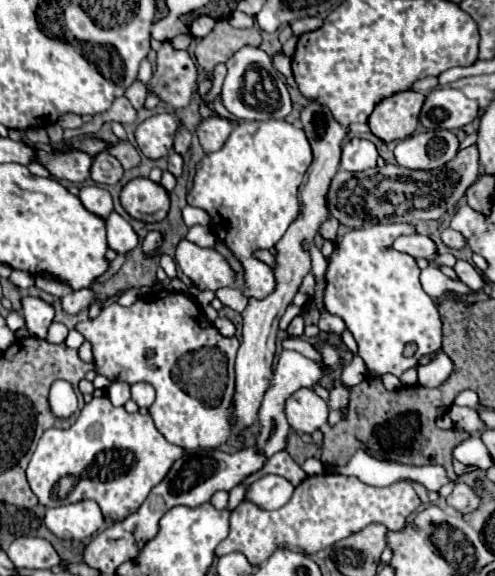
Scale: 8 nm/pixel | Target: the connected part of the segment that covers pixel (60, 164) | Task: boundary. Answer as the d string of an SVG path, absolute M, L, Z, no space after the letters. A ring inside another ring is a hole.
M66 152L66 154L46 154L44 166L56 180L84 182L90 178L92 158L84 152Z

